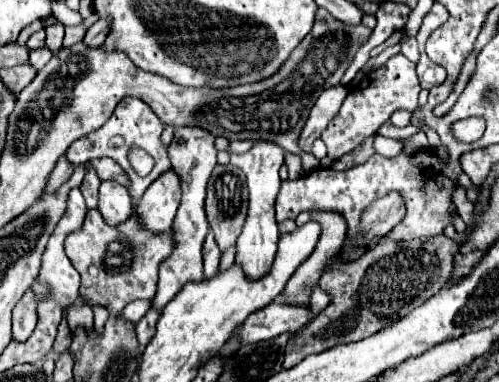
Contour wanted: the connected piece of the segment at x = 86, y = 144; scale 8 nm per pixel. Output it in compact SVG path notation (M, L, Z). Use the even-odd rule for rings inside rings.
M123 98L123 100L117 104L113 116L105 122L103 128L95 130L93 134L87 134L87 136L83 136L83 138L79 138L79 140L75 140L75 142L71 144L71 148L67 150L67 158L69 158L69 162L73 162L73 164L89 162L89 160L93 160L93 158L103 158L103 156L113 158L113 160L127 172L127 176L131 178L131 198L133 198L133 202L139 202L141 196L143 196L143 192L145 192L145 188L147 188L159 174L163 174L165 170L169 170L169 166L171 166L171 164L169 164L169 158L167 158L167 146L161 142L161 132L163 132L163 122L159 122L159 118L155 118L155 112L151 110L151 106L147 106L147 104L145 104L143 100L139 100L139 98ZM131 148L141 148L141 150L145 150L147 154L153 156L155 166L153 166L153 170L151 170L149 176L139 176L139 174L131 168L131 162L129 162L129 152L131 152Z

